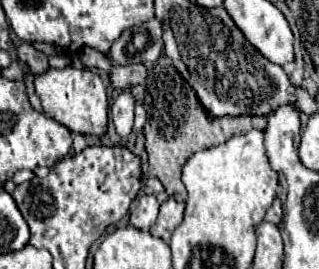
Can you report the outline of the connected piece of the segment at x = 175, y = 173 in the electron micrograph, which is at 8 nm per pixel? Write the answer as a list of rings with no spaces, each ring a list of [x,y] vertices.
[[[159,56],[151,64],[151,72],[147,76],[145,90],[153,98],[153,112],[147,118],[145,132],[145,148],[149,154],[149,176],[155,176],[165,186],[165,192],[177,200],[185,202],[187,190],[181,182],[183,164],[199,150],[207,150],[227,142],[237,134],[247,134],[249,130],[265,130],[267,120],[263,116],[225,116],[225,118],[209,118],[203,106],[199,104],[193,88],[181,78],[181,74],[173,68],[167,56]]]

